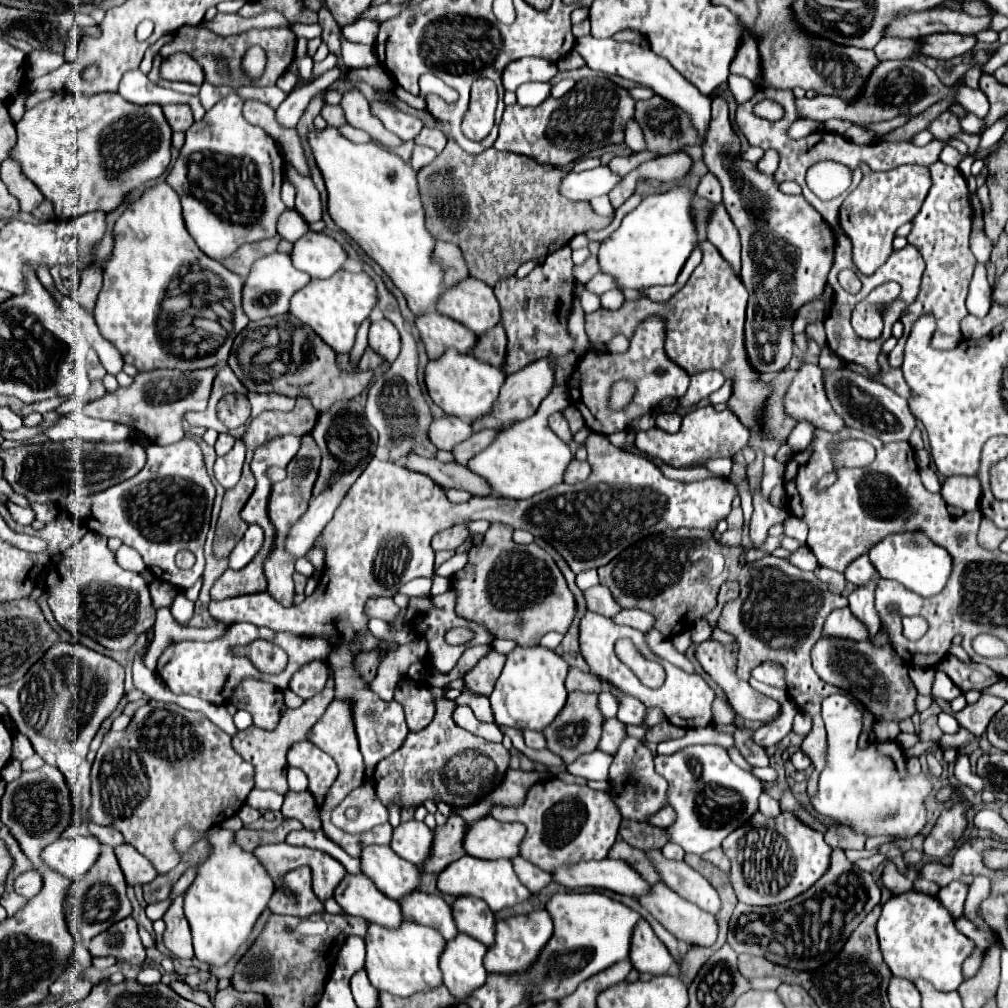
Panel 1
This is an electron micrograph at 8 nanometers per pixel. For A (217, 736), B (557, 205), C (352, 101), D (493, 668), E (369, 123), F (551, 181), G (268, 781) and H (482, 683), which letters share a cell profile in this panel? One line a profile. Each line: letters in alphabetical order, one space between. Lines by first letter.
A
B F
C E
D H
G

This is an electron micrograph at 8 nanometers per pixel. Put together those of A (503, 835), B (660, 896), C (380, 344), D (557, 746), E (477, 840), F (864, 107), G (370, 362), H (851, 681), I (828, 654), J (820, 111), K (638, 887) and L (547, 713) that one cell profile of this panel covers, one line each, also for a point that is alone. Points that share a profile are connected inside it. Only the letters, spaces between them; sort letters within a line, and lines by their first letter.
A E
B
C
D
F J
G
H I
K
L

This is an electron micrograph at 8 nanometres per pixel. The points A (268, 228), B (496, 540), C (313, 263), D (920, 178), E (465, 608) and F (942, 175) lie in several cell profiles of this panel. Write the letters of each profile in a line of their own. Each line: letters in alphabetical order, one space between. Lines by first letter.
A
B E
C
D
F

